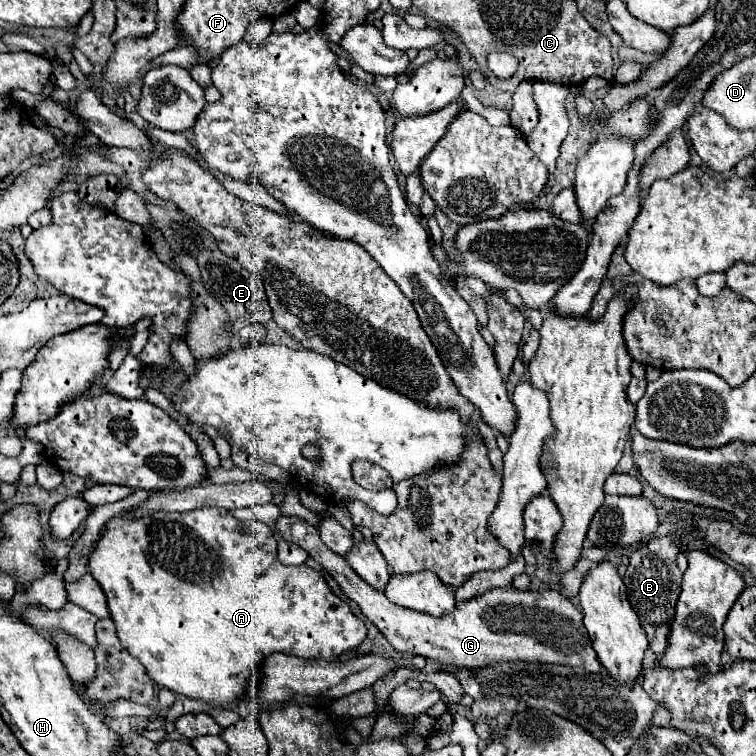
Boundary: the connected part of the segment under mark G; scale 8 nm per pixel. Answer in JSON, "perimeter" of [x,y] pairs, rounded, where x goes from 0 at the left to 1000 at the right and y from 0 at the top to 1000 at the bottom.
{"perimeter":[[[370,683],[365,688],[368,706],[402,725],[415,743],[421,743],[452,778],[452,783],[468,794],[479,812],[508,839],[516,854],[532,865],[553,865],[582,878],[598,878],[608,884],[632,884],[653,876],[717,876],[717,878],[751,878],[770,881],[778,889],[794,889],[796,881],[783,860],[783,849],[770,825],[770,810],[738,780],[683,780],[653,778],[643,786],[611,796],[593,815],[563,815],[519,799],[508,783],[489,778],[460,743],[442,733],[421,706],[421,698],[399,685]]]}

